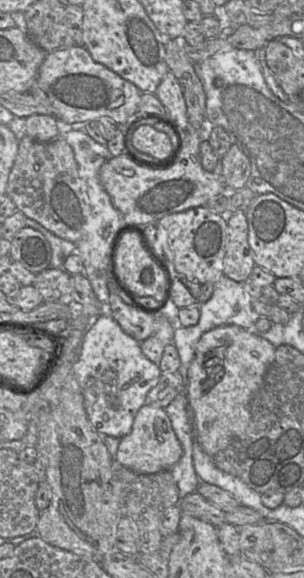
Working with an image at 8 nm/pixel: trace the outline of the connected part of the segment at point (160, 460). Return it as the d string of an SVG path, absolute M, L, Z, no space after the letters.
M145 404L138 411L131 432L120 440L114 460L136 473L151 475L170 470L181 457L182 445L165 410Z

